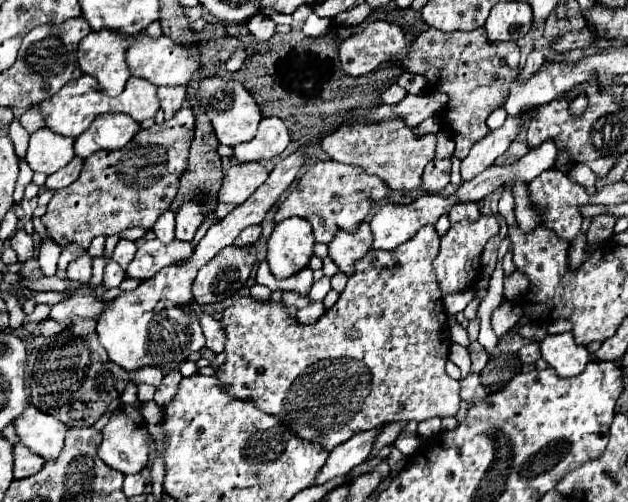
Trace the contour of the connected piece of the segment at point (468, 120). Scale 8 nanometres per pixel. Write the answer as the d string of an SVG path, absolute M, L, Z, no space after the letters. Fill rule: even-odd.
M378 20L370 22L364 32L340 44L340 62L346 74L358 77L374 71L378 64L390 58L400 58L404 70L422 74L428 80L430 92L446 92L450 102L444 108L444 118L448 120L448 128L456 140L454 156L464 160L474 146L474 140L488 134L488 114L504 106L508 84L512 84L512 78L518 76L520 48L516 42L490 42L484 28L476 28L472 32L448 32L446 46L440 46L436 38L446 42L446 32L430 28L416 40L408 40L404 32L400 32L398 24Z

